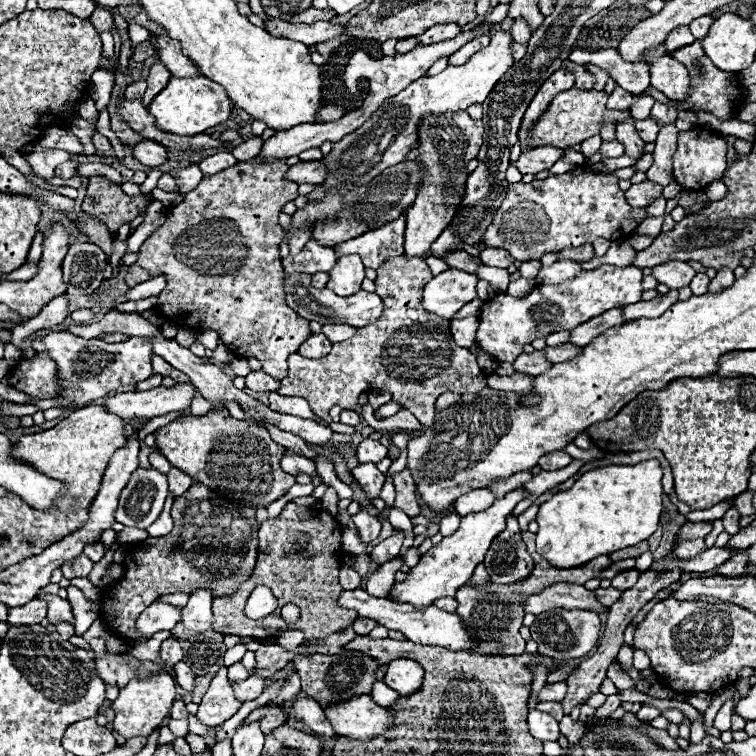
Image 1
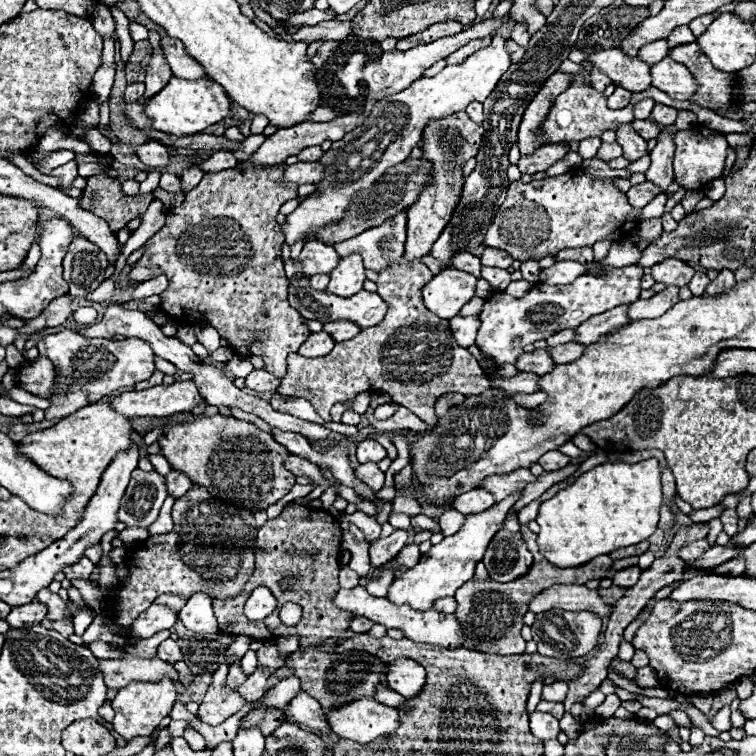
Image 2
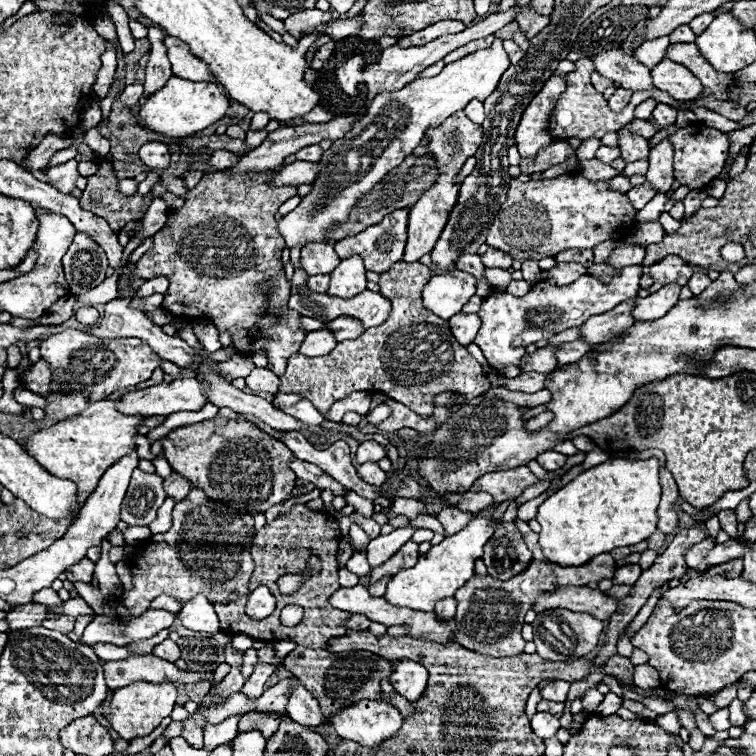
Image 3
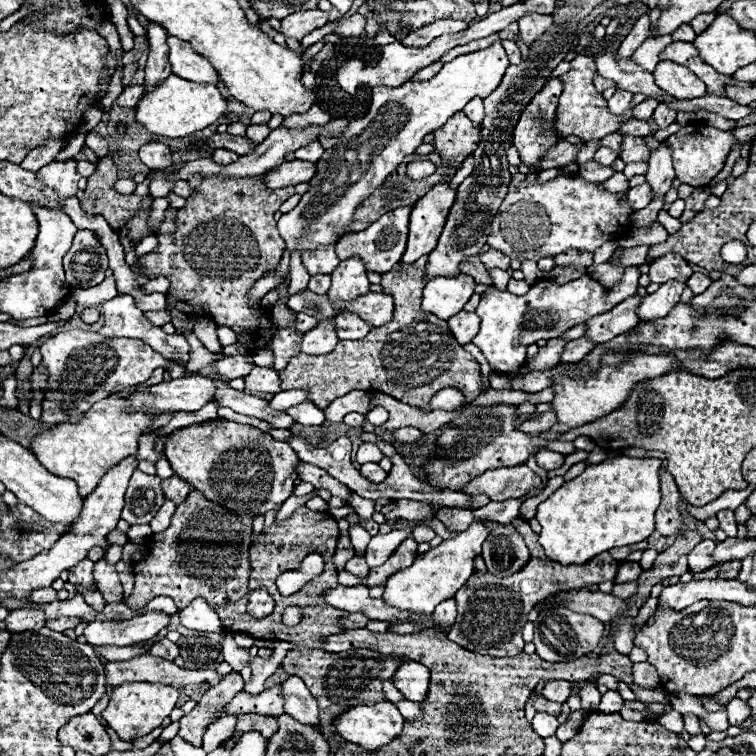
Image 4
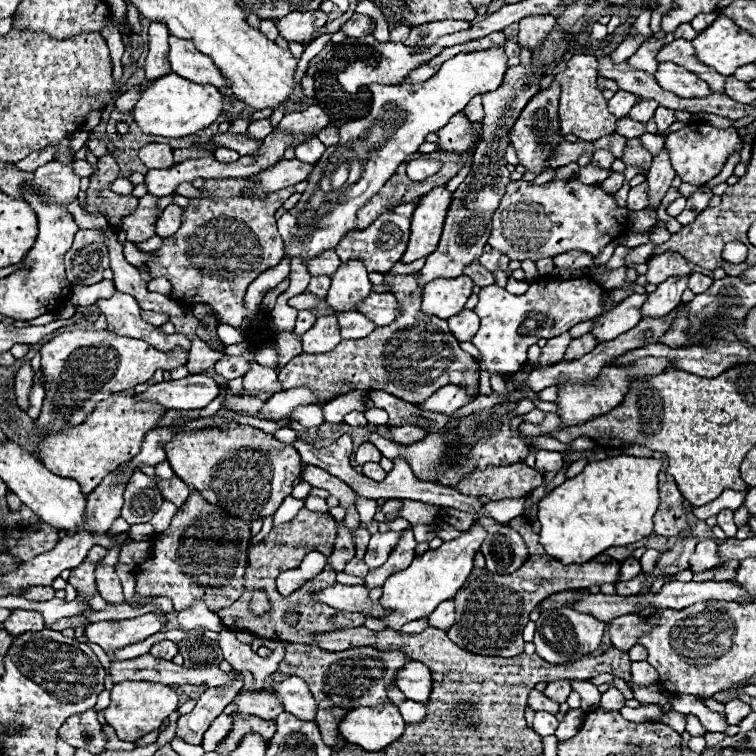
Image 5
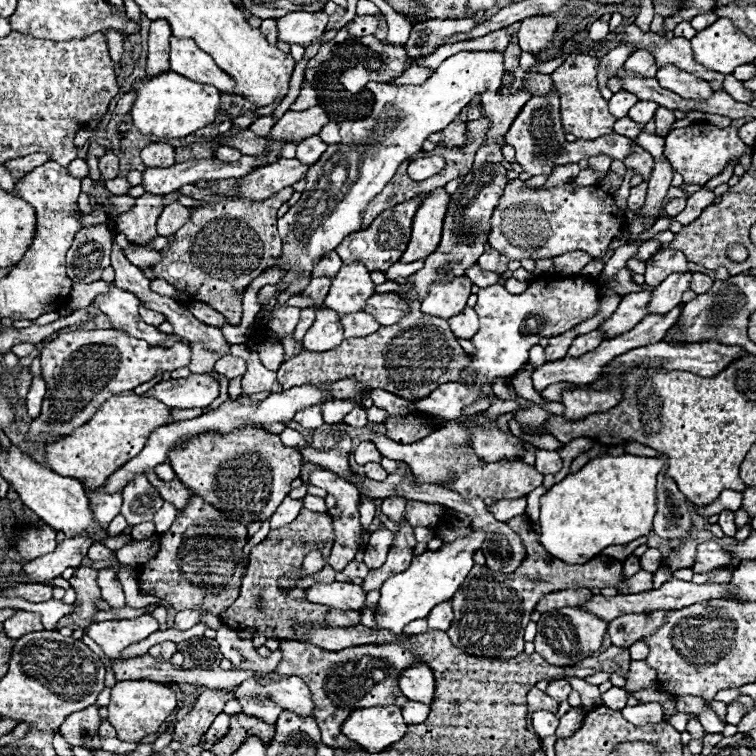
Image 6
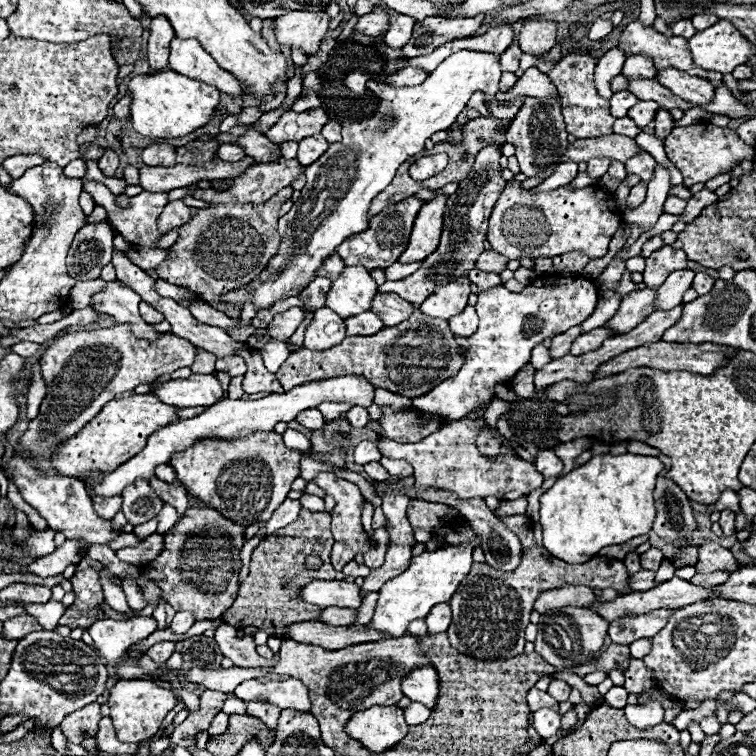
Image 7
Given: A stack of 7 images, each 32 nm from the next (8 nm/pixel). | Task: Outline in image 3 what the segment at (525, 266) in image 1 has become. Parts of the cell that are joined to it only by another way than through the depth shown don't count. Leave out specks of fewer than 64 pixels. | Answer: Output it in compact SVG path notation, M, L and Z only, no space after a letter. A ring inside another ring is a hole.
M524 260L522 262L522 274L524 274L524 280L536 284L540 280L540 268L538 268L538 262L536 260Z

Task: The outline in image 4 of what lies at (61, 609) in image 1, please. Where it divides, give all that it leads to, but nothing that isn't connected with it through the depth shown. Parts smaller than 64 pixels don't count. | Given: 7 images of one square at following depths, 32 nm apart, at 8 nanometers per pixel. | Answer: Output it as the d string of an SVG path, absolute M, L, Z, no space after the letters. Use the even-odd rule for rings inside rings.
M40 588L40 590L32 592L32 602L36 602L36 604L50 604L56 600L58 600L58 596L56 596L54 588Z

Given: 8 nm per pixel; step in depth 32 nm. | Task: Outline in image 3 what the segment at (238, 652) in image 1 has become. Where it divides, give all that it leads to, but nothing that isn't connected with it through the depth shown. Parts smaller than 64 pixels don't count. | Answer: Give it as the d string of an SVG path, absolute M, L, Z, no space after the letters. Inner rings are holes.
M236 634L232 637L233 648L239 652L245 652L252 647L254 640L245 634Z

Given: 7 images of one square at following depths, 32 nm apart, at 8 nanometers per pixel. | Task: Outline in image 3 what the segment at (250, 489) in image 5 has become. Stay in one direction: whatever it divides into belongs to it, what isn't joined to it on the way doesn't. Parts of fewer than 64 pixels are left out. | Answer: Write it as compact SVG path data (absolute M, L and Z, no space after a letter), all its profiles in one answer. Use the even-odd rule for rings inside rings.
M224 416L170 430L162 440L162 454L172 470L202 488L208 498L220 500L240 512L258 514L282 502L296 486L296 474L288 468L294 454L270 434L250 422L236 422Z

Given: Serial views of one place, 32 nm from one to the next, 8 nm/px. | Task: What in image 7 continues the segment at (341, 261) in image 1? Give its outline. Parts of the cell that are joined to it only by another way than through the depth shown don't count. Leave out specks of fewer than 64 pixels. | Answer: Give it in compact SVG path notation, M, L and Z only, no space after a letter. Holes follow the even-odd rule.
M344 266L340 278L332 282L326 296L326 306L332 308L342 318L366 312L372 298L376 296L376 282L364 266Z

